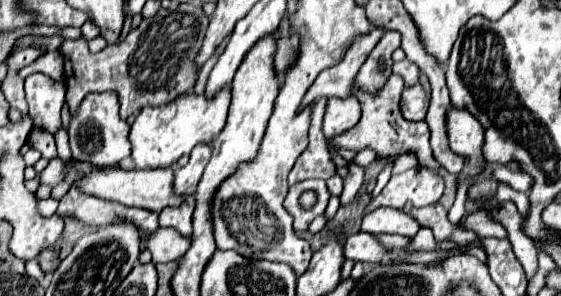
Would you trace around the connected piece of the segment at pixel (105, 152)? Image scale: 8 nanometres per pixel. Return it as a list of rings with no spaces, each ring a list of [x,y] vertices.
[[[100,92],[100,94],[86,94],[78,112],[72,114],[68,134],[70,134],[70,148],[76,160],[92,162],[94,166],[114,166],[122,158],[130,156],[130,140],[128,140],[128,122],[120,120],[118,116],[118,94],[114,92]]]

